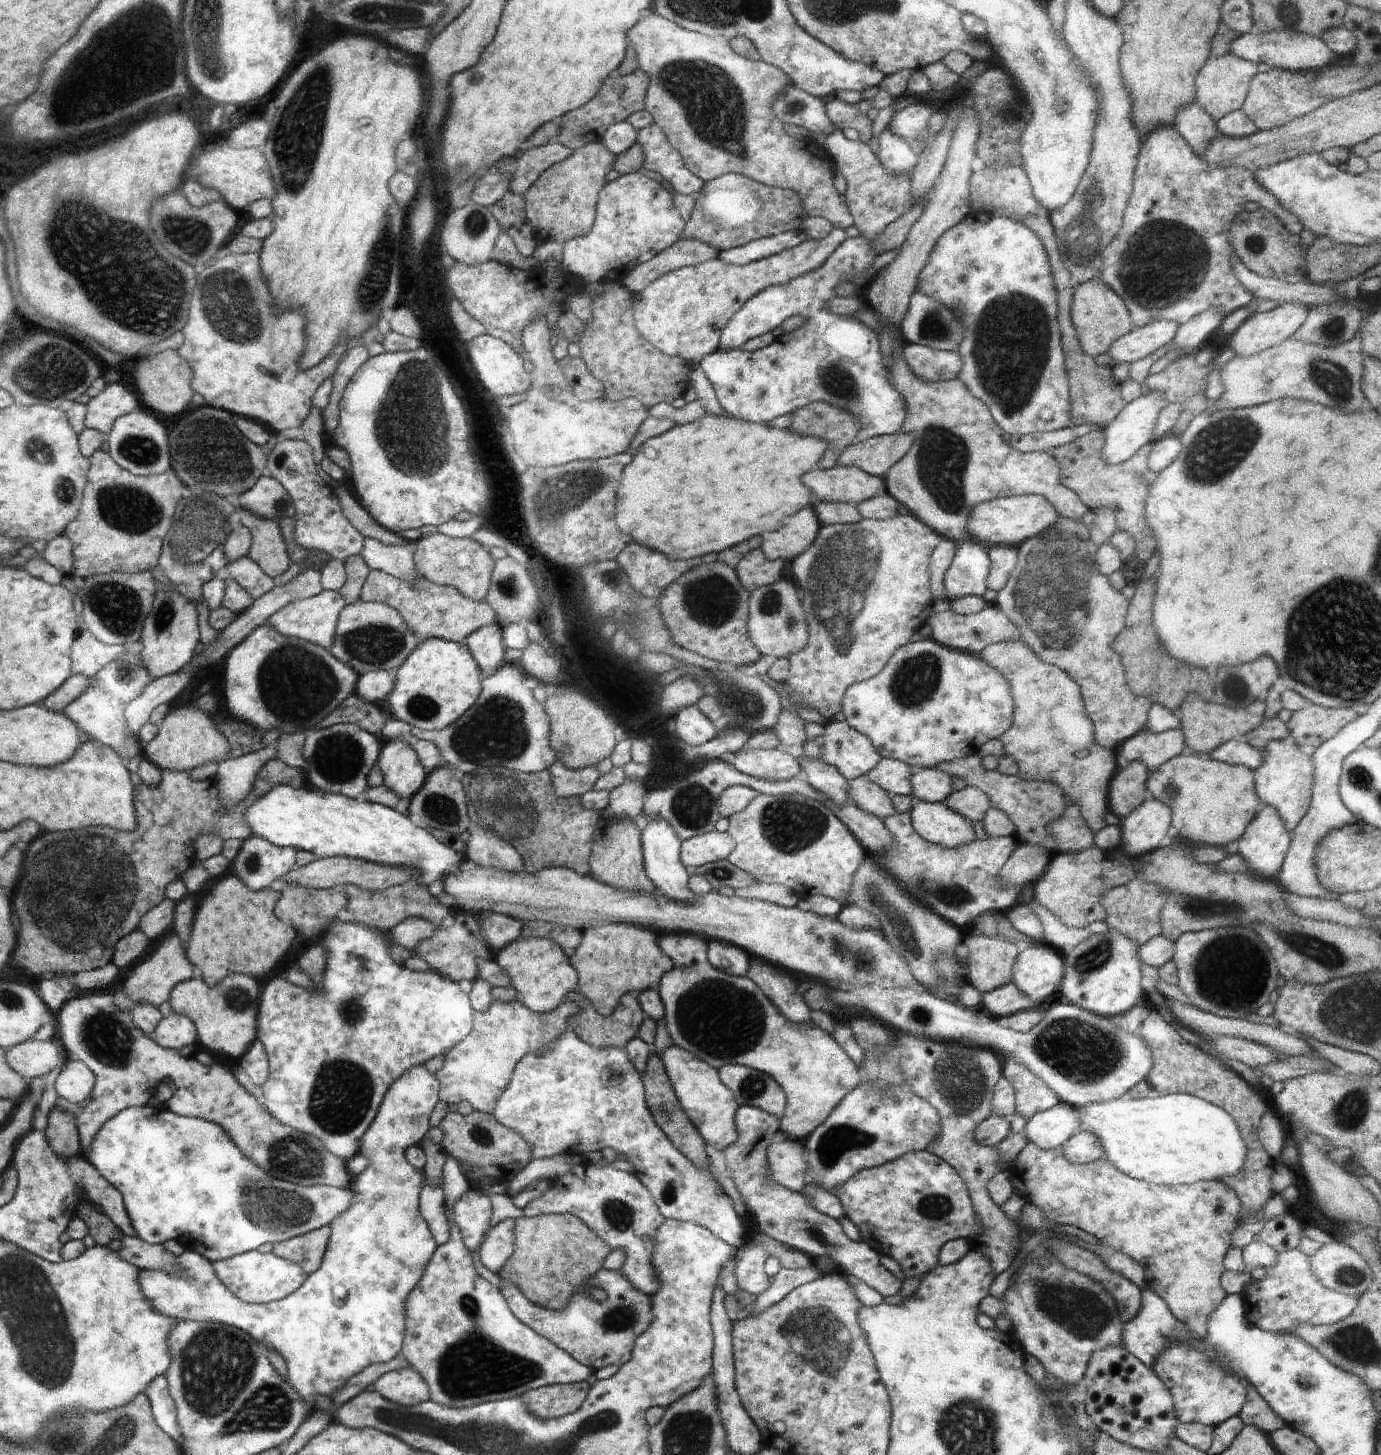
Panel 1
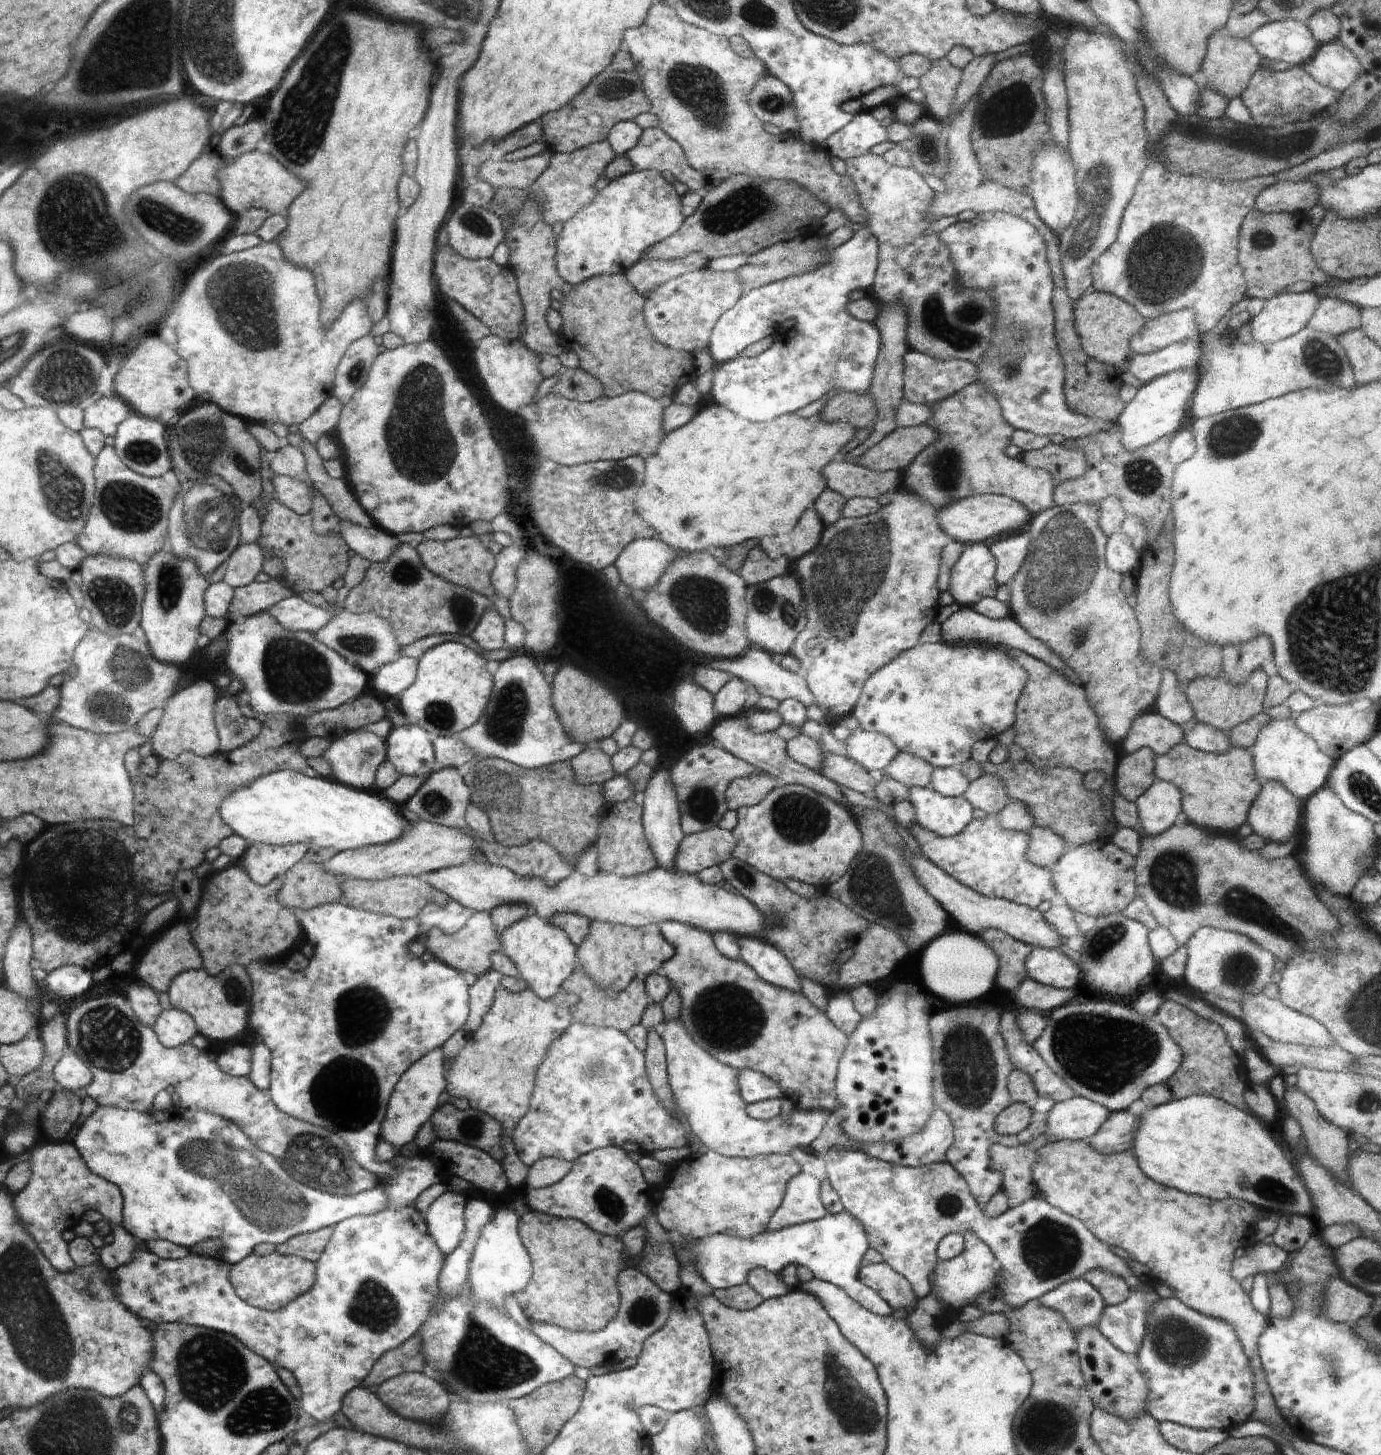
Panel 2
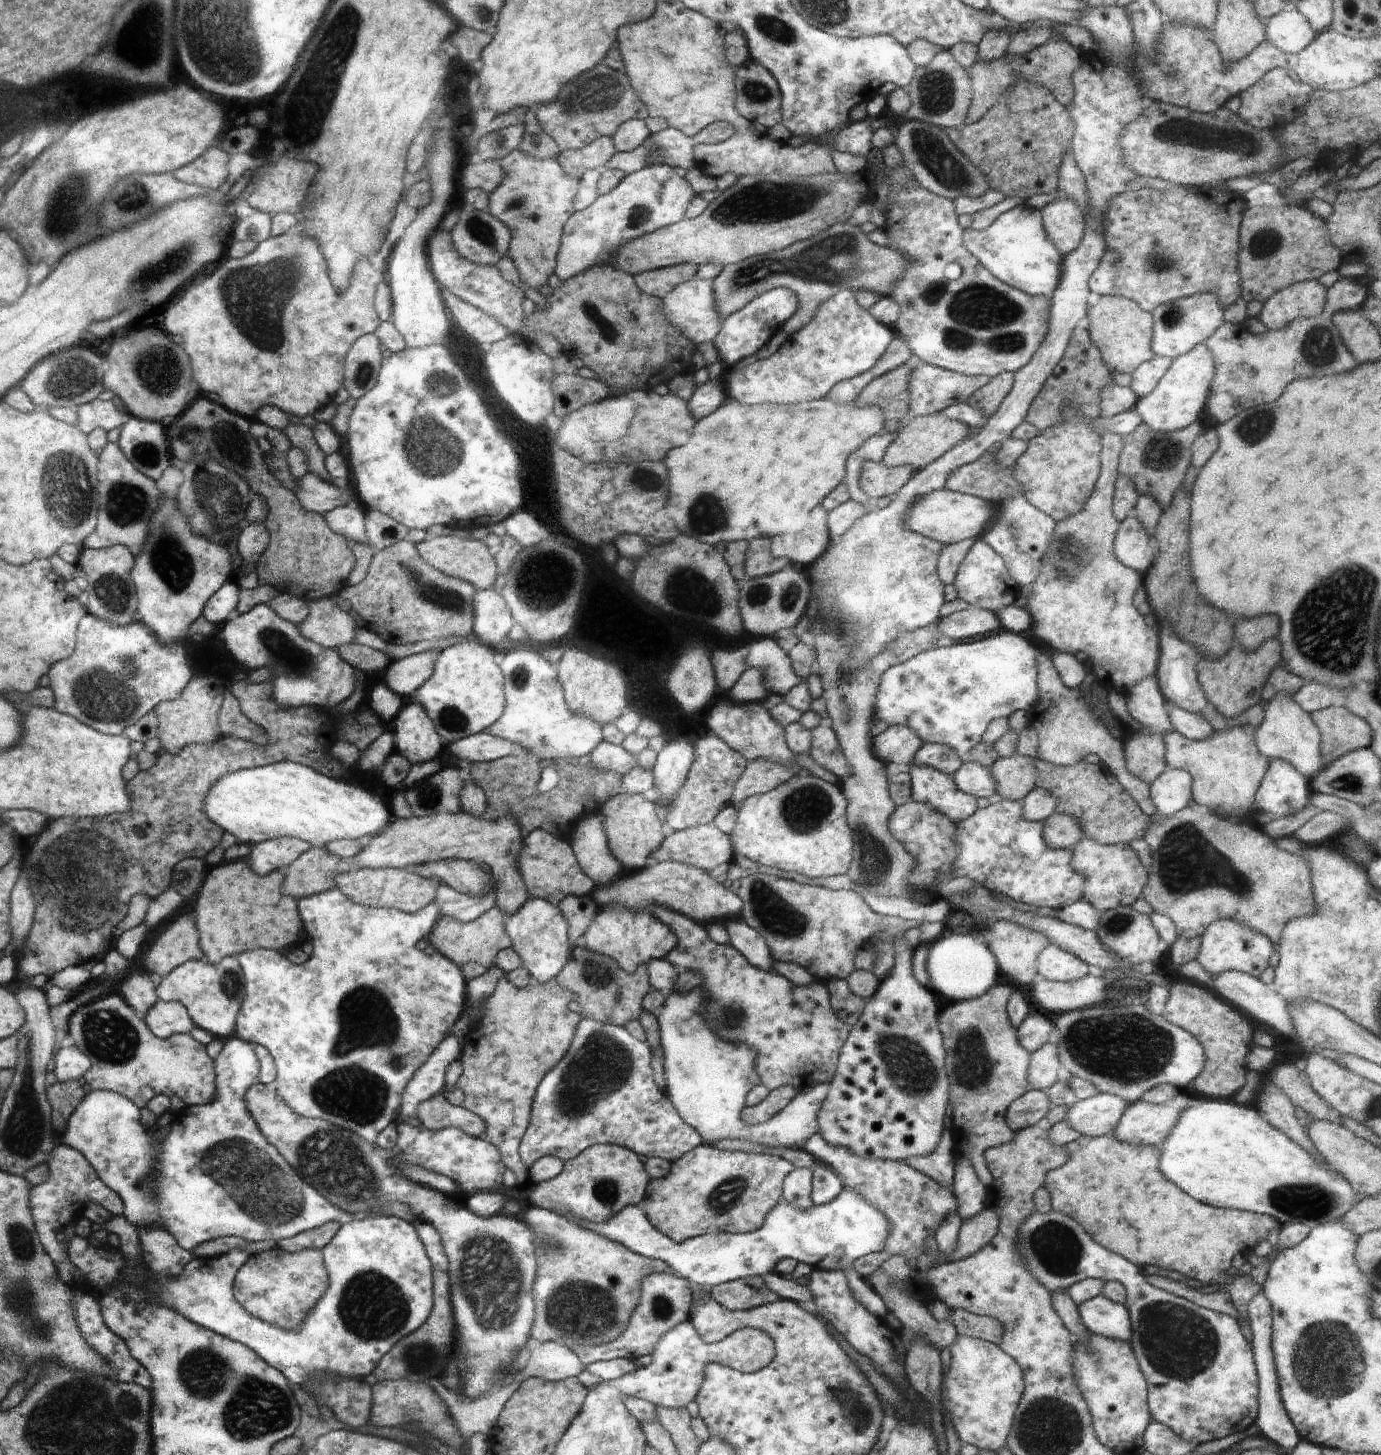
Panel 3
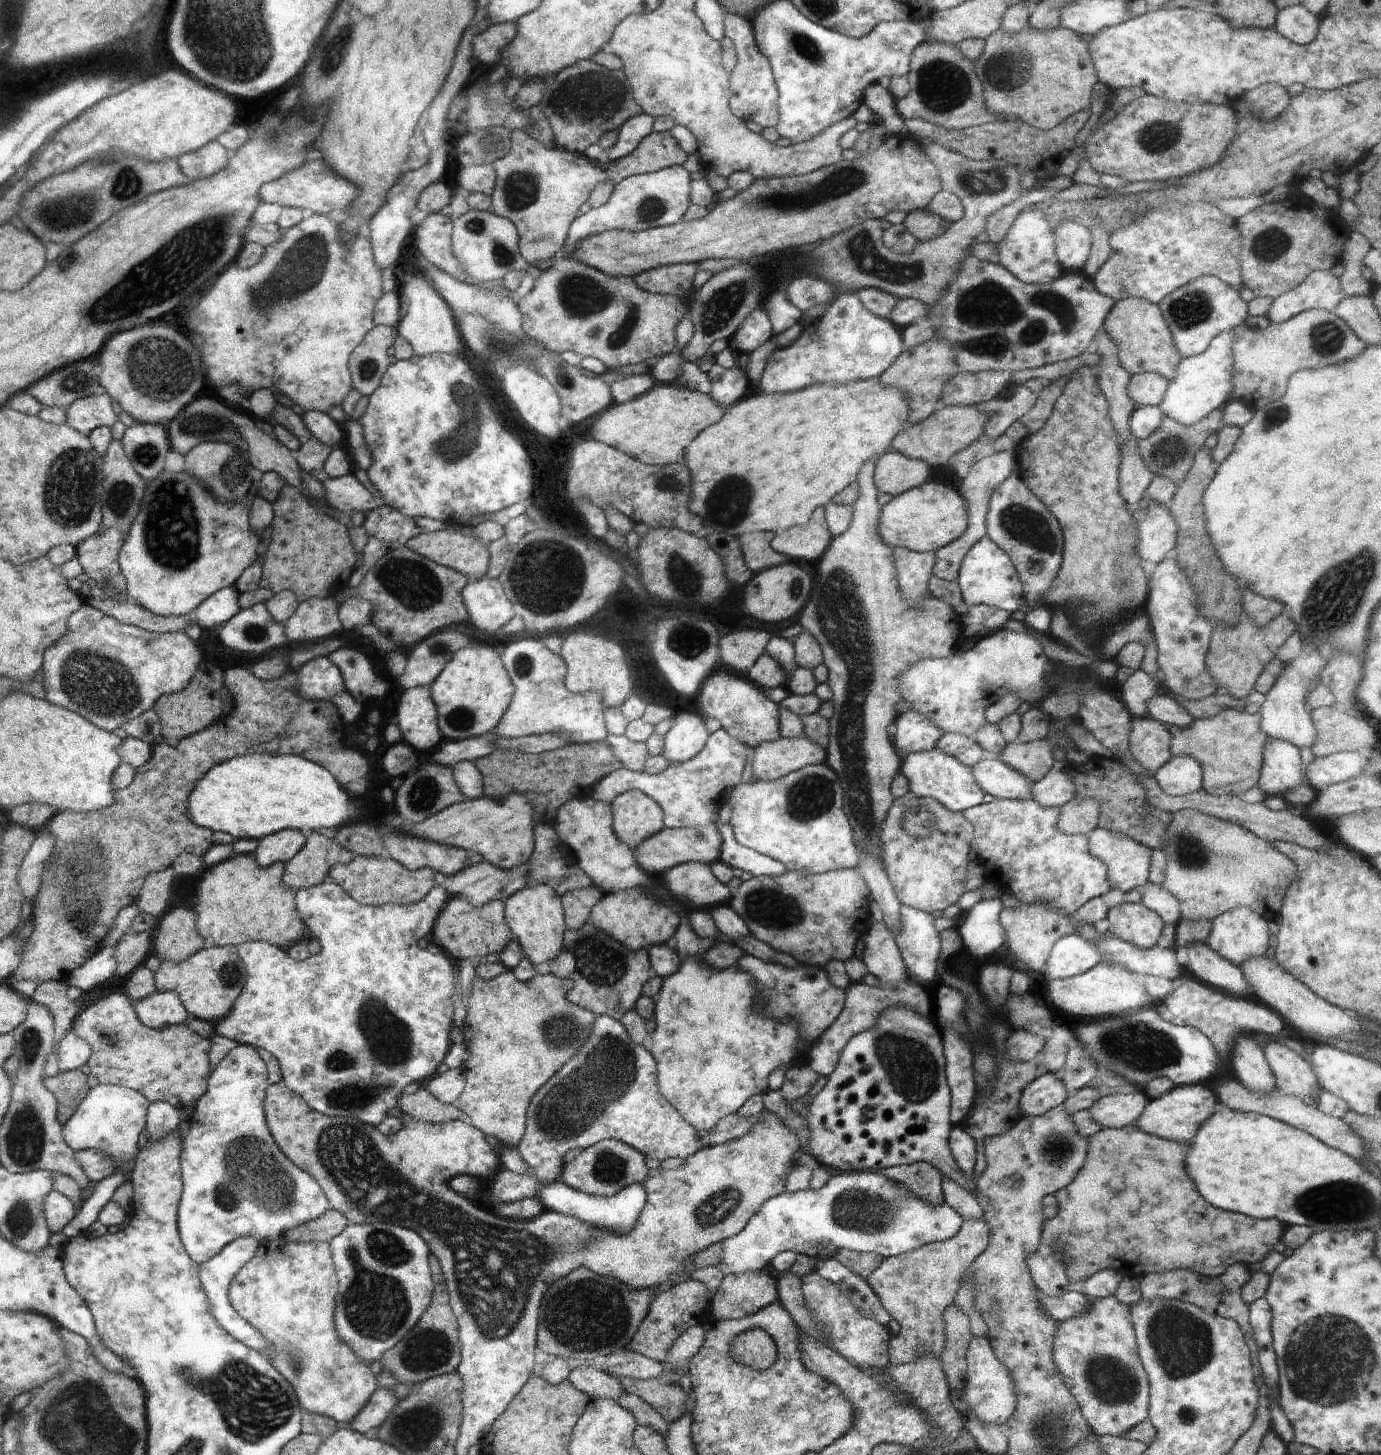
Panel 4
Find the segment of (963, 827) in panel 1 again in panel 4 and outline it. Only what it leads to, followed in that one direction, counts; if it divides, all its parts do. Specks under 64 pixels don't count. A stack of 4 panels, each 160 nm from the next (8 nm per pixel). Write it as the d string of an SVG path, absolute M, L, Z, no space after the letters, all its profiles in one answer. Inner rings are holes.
M938 747L906 754L901 761L901 773L908 779L909 790L917 797L933 798L952 812L964 813L966 809L982 803L985 795L976 782L973 768L942 752Z

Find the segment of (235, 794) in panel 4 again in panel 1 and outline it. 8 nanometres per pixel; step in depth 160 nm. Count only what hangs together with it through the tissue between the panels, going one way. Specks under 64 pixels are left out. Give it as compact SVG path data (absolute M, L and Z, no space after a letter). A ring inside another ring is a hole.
M282 784L282 786L275 786L273 789L270 789L268 793L262 795L258 800L254 801L253 804L245 810L244 815L246 824L249 825L253 836L266 839L268 842L274 843L276 846L295 848L300 850L300 852L313 852L318 859L323 859L324 857L350 856L352 858L374 861L375 863L382 863L385 865L408 865L409 867L421 870L421 878L418 881L422 881L424 885L430 882L435 882L439 879L442 879L443 881L446 875L454 873L454 866L458 866L458 864L462 862L462 856L460 856L458 852L454 852L452 848L448 848L448 845L444 846L444 844L440 844L440 842L438 842L438 840L436 840L436 838L428 832L428 829L422 830L422 827L415 824L411 818L404 816L404 812L400 814L400 812L396 812L396 810L392 810L392 808L382 806L378 803L372 804L372 802L364 802L364 800L360 799L354 800L354 798L346 798L346 796L342 796L342 794L327 793L326 791L316 789L312 790L311 787L292 788L292 786L286 786L286 784Z

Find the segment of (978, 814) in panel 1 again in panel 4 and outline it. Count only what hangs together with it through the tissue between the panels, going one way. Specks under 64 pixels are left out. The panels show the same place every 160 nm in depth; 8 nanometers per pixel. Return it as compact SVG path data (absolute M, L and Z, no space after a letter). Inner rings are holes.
M1038 739L1027 743L1008 741L1001 750L1000 760L1019 770L1035 783L1052 768L1055 742Z

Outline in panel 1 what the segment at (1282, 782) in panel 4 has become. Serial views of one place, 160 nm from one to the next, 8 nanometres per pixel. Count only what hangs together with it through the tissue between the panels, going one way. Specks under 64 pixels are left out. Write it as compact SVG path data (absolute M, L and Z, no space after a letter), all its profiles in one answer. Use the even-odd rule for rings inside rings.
M1263 805L1263 809L1259 810L1258 814L1255 814L1254 818L1250 820L1239 840L1237 852L1249 864L1248 871L1258 873L1259 877L1274 879L1290 848L1292 833L1285 827L1278 811L1273 806Z

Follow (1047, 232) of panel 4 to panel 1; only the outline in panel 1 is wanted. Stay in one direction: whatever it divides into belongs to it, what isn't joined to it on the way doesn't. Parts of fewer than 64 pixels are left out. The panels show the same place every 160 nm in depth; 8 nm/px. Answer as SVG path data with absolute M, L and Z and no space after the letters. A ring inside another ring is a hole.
M970 212L959 223L941 234L940 238L935 242L926 266L920 271L916 289L920 289L931 297L942 301L963 324L963 339L956 346L956 350L961 354L963 360L962 370L958 378L968 387L970 394L973 394L976 398L985 402L986 406L989 406L997 426L1004 433L1027 435L1038 431L1055 431L1072 426L1068 375L1065 366L1065 354L1061 347L1059 322L1057 321L1057 300L1059 296L1055 289L1047 252L1040 237L1031 228L1008 216Z

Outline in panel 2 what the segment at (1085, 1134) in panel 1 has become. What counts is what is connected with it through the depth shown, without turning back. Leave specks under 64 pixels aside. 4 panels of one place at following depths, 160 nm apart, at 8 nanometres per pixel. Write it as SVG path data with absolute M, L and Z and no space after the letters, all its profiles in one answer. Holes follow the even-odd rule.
M1133 1111L1111 1112L1099 1131L1088 1142L1104 1154L1124 1152L1135 1144L1141 1118Z

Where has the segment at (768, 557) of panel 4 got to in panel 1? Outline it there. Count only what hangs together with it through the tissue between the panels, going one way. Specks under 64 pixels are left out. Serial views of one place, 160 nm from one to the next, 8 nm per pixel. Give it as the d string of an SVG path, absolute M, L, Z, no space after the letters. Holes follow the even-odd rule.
M760 548L745 554L734 567L742 586L751 593L758 587L779 581L784 564L781 559L765 558Z

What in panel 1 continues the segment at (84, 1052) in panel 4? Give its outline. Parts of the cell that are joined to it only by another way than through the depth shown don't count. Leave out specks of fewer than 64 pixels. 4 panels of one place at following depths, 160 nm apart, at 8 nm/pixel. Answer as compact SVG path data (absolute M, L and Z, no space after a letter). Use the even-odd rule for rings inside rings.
M67 1056L55 1081L58 1096L73 1105L82 1105L90 1097L94 1085L94 1073L81 1060Z

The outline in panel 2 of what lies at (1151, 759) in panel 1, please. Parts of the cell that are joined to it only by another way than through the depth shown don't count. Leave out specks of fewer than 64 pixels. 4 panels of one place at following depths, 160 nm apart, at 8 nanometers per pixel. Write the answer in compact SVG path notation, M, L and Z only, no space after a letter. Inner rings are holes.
M1155 709L1148 710L1132 721L1122 746L1130 754L1148 747L1153 750L1154 756L1163 755L1184 741L1184 733L1180 725L1164 718Z

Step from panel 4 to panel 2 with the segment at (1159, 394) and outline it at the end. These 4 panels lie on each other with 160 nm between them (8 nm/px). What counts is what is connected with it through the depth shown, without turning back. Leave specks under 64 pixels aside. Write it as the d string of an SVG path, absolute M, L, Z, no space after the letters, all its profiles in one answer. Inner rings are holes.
M1188 337L1150 354L1134 354L1124 376L1132 374L1140 382L1147 383L1182 367L1194 368L1198 366L1201 356L1200 337Z

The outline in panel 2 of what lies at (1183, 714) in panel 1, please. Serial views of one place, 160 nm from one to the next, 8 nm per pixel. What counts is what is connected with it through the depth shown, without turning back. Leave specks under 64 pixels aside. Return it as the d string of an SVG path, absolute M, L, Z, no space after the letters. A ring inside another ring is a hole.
M1260 667L1253 670L1240 684L1235 683L1224 672L1215 677L1196 677L1184 686L1184 692L1194 711L1194 722L1206 723L1227 732L1255 714L1262 713L1268 681L1269 677L1266 676L1263 667Z

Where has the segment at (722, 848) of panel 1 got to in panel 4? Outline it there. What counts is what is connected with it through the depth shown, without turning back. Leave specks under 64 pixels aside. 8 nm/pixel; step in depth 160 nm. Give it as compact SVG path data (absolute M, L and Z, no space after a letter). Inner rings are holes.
M715 823L707 824L705 827L665 827L660 832L639 844L633 851L640 868L648 872L649 876L657 877L673 866L685 862L706 863L708 866L716 862L721 853L722 839Z

